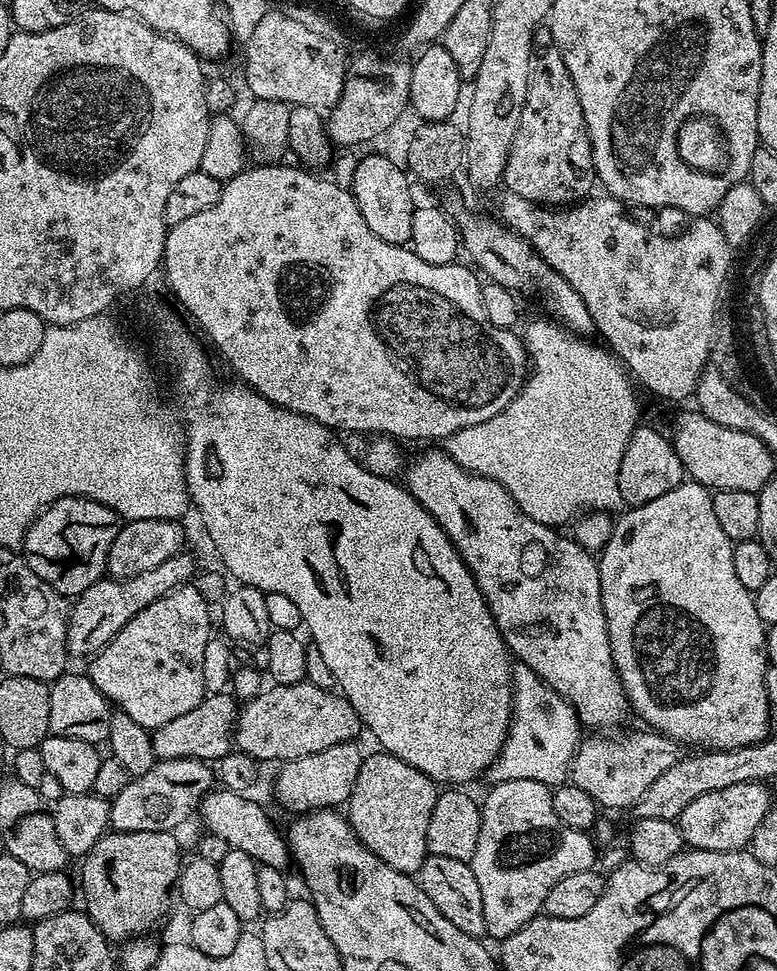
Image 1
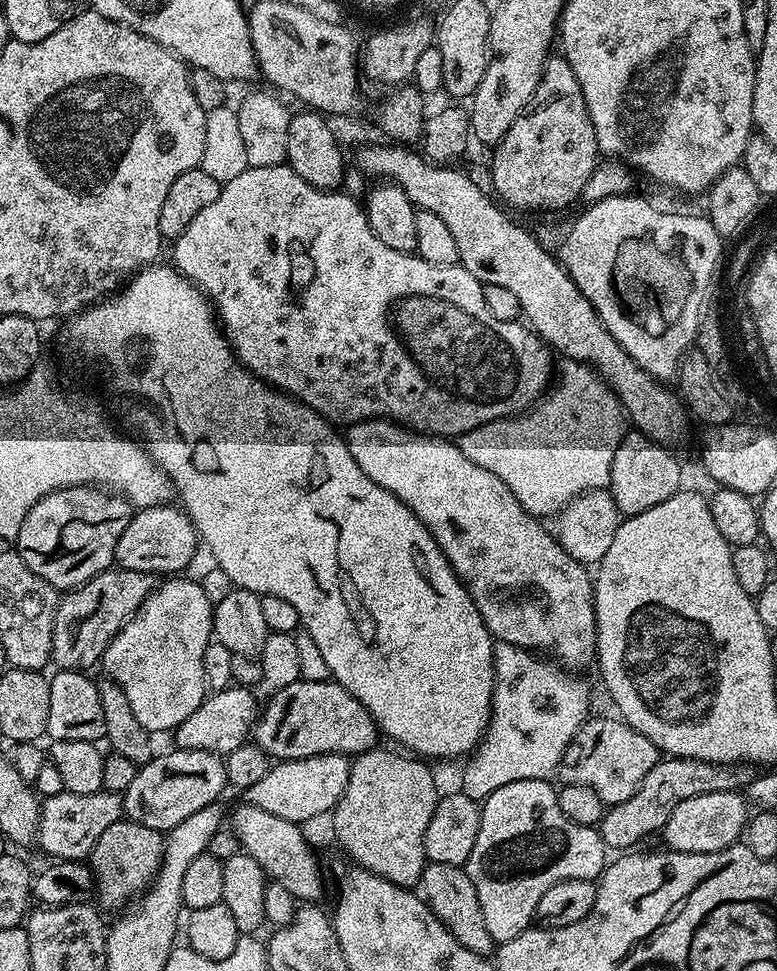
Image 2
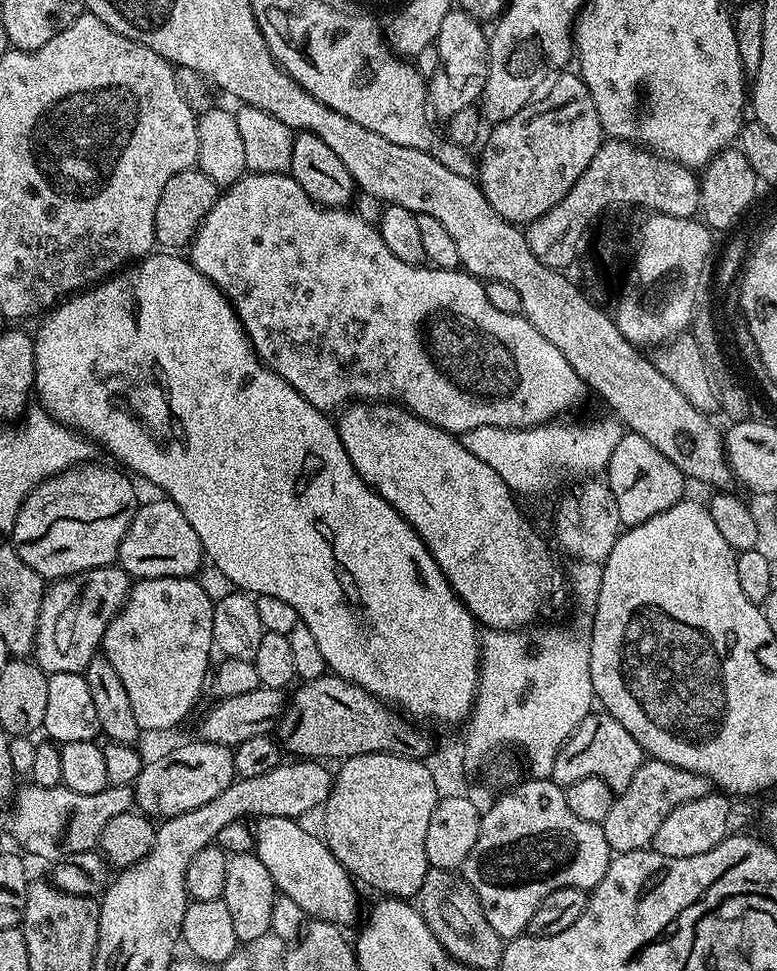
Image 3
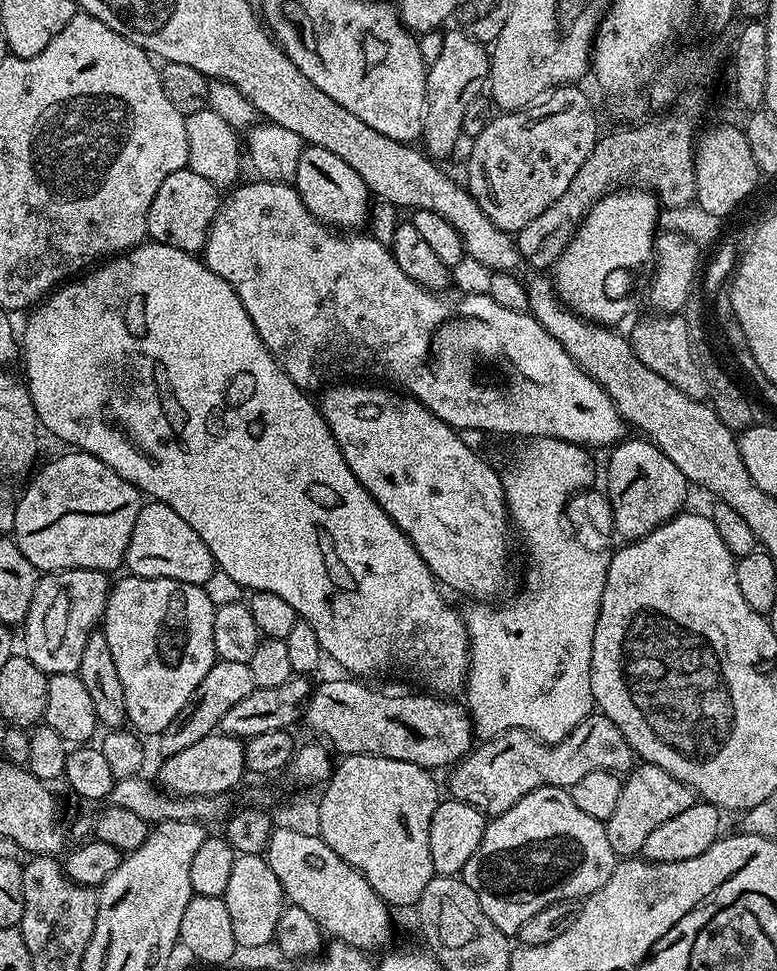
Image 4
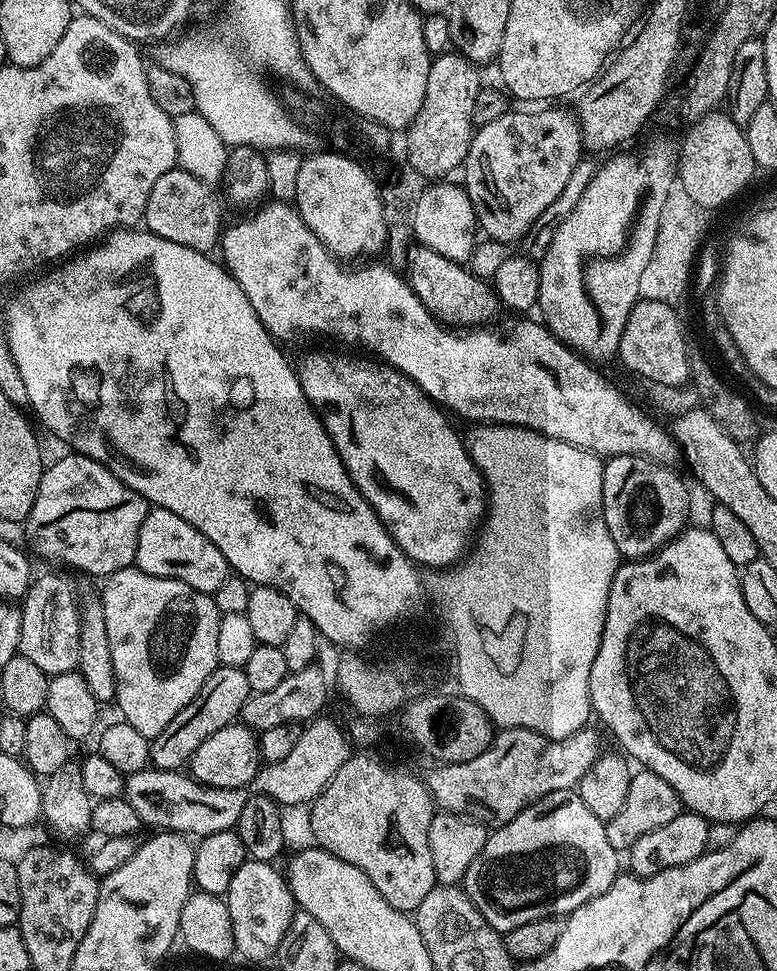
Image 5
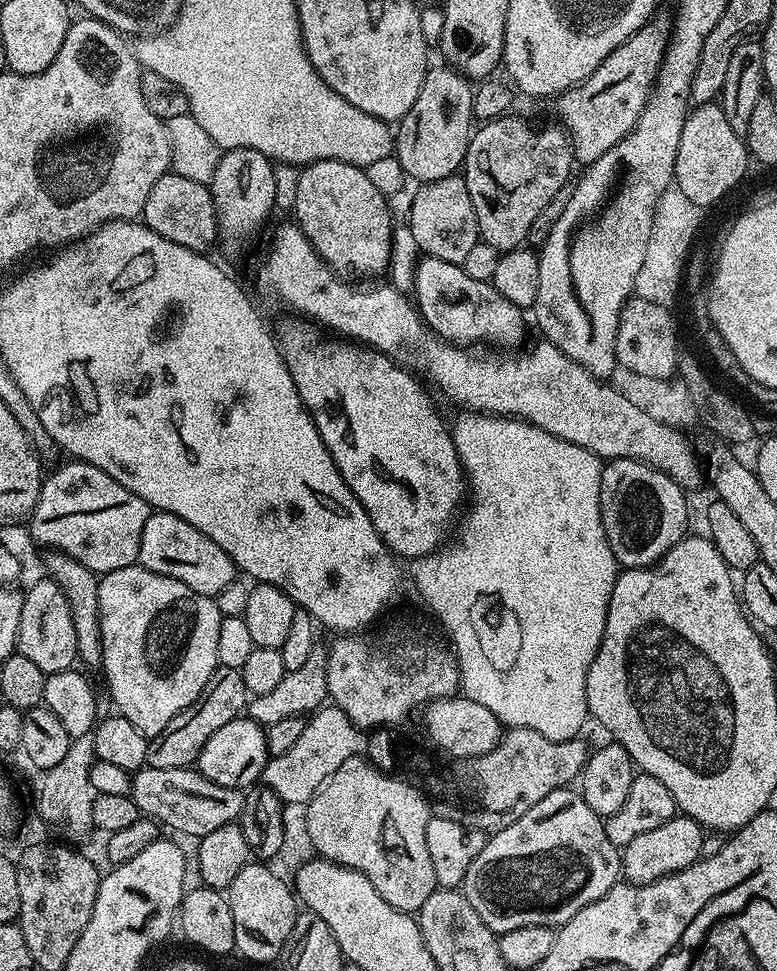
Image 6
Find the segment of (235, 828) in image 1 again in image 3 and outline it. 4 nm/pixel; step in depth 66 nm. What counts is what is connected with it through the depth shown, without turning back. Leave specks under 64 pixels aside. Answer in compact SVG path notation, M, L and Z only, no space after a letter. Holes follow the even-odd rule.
M261 816L254 824L254 851L262 866L274 878L277 893L302 906L305 917L347 926L356 920L360 904L356 901L354 877L334 858L319 835L307 832L299 819L290 816Z

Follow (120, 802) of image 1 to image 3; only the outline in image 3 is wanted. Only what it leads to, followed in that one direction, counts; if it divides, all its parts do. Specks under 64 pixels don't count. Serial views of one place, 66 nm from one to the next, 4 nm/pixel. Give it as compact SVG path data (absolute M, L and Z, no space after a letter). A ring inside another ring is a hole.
M193 739L193 744L180 744L157 760L149 759L138 774L134 785L134 804L149 818L167 818L206 806L226 786L237 779L232 748L226 744L211 744L208 740Z

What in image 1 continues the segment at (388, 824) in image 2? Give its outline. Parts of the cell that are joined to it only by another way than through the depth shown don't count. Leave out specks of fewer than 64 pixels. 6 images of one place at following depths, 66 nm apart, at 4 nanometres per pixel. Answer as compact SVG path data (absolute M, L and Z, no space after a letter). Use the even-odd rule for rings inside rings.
M376 750L376 753L365 755L358 770L358 782L346 805L346 819L352 825L354 834L386 866L399 872L419 873L422 862L430 855L426 846L426 830L430 826L430 814L434 811L434 802L438 795L437 781L431 780L422 770L402 762L402 758L392 756L389 752Z

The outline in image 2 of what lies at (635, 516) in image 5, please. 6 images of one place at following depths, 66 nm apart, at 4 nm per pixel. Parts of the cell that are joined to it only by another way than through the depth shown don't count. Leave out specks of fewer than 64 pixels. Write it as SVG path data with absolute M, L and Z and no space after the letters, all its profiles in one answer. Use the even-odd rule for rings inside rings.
M632 430L625 435L624 441L614 454L608 483L621 517L642 514L650 510L650 506L658 506L658 502L666 502L666 498L681 491L680 464L668 452L671 451L667 447L654 443L641 432Z

